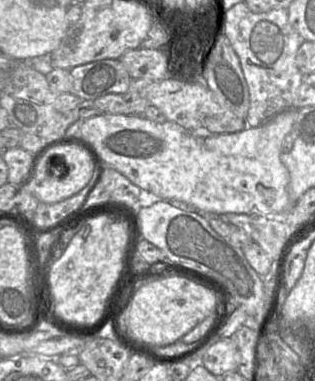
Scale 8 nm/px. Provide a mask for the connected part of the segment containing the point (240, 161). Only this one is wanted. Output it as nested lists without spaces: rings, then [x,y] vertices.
[[[287,109],[259,127],[246,127],[231,134],[193,135],[177,123],[155,123],[142,116],[102,114],[86,119],[78,136],[96,153],[103,168],[113,168],[141,189],[185,211],[203,214],[285,214],[291,208],[289,173],[280,159],[284,138],[292,132],[297,109]]]

